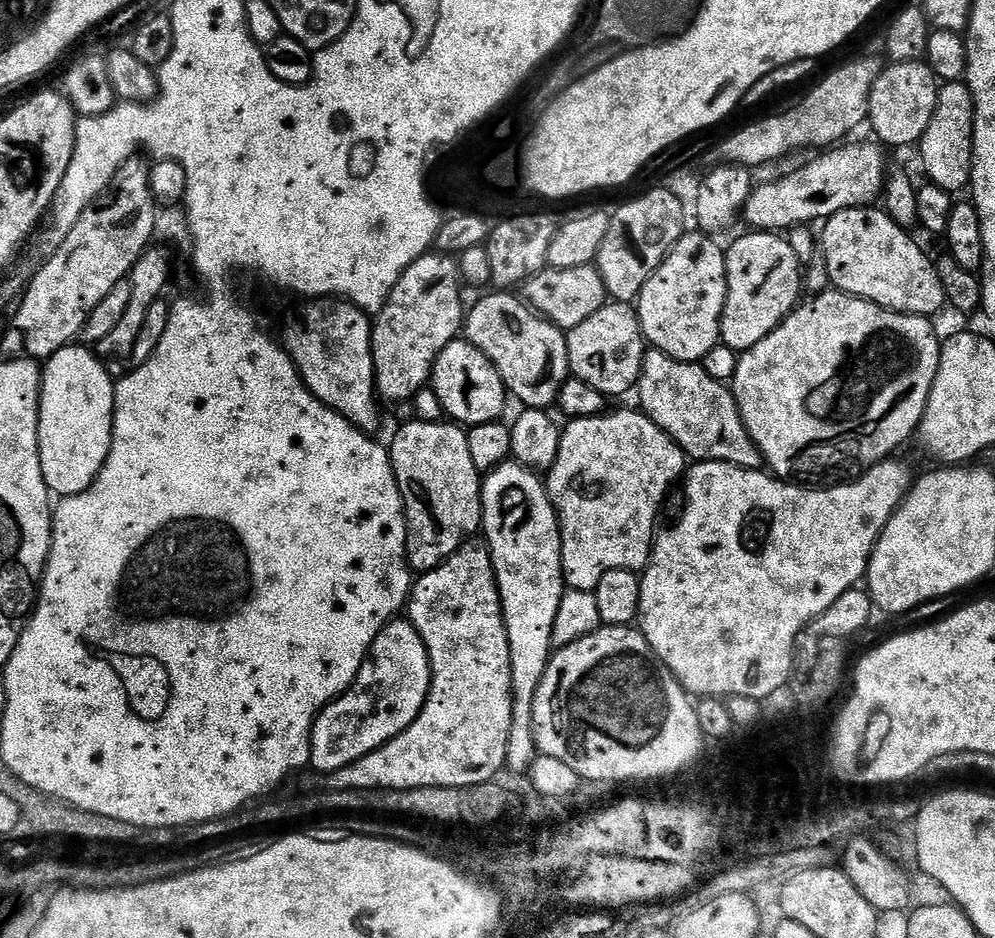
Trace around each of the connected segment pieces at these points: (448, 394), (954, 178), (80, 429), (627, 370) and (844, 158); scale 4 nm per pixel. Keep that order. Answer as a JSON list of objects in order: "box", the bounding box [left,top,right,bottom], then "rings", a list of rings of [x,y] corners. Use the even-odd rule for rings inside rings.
[{"box":[430,338,510,426],"rings":[[[464,338],[453,340],[446,346],[446,350],[442,350],[436,359],[436,367],[432,370],[430,387],[438,394],[445,413],[460,426],[499,421],[503,417],[500,415],[504,412],[504,403],[510,400],[510,393],[504,387],[504,380],[498,370],[488,361],[486,354],[482,354],[482,350]]]},{"box":[918,82,976,194],"rings":[[[948,82],[941,87],[934,118],[926,126],[926,134],[920,139],[918,151],[924,163],[924,172],[931,183],[953,194],[969,187],[972,178],[972,135],[976,107],[967,83]]]},{"box":[38,346,116,497],"rings":[[[65,346],[46,360],[40,382],[40,421],[38,422],[38,450],[44,481],[49,493],[57,497],[82,494],[96,481],[112,445],[112,419],[116,401],[116,384],[104,369],[105,361],[88,346]]]},{"box":[567,302,646,398],"rings":[[[609,302],[598,314],[590,314],[582,326],[567,329],[568,366],[571,375],[598,390],[605,398],[620,396],[637,387],[644,365],[646,341],[632,304]]]},{"box":[743,143,886,233],"rings":[[[845,143],[833,147],[817,155],[820,157],[810,161],[805,168],[800,168],[781,180],[772,180],[761,188],[760,185],[753,187],[744,204],[743,219],[748,219],[753,229],[779,233],[797,226],[811,225],[811,220],[823,222],[847,208],[875,205],[886,187],[886,171],[884,172],[884,156],[880,153],[881,145],[871,143]]]}]

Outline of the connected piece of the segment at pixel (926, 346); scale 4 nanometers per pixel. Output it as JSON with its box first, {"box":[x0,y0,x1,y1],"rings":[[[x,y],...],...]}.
{"box":[730,290,942,485],"rings":[[[829,290],[805,299],[774,331],[758,346],[740,356],[734,378],[730,382],[736,405],[740,411],[742,422],[756,443],[760,455],[766,461],[767,467],[779,479],[789,482],[799,482],[801,485],[823,485],[825,482],[848,482],[859,477],[861,473],[879,464],[893,455],[895,448],[900,448],[908,439],[913,439],[914,433],[920,427],[920,419],[930,398],[930,390],[934,386],[934,378],[938,374],[940,365],[940,345],[942,341],[936,336],[932,328],[932,320],[926,316],[907,316],[901,312],[891,312],[882,306],[870,303],[857,296],[848,296],[845,292]]]}

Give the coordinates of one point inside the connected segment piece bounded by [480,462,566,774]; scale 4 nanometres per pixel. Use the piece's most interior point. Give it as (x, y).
(519, 522)

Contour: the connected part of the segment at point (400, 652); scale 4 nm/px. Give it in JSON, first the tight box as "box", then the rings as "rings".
{"box":[311,618,432,774],"rings":[[[407,618],[389,620],[378,638],[374,638],[356,681],[316,717],[311,767],[323,774],[337,772],[402,734],[424,709],[431,685],[432,664],[420,631]]]}

